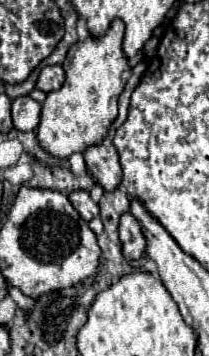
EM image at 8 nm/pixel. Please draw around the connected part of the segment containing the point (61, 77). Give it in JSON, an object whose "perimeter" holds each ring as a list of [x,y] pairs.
{"perimeter":[[[61,64],[55,66],[45,66],[39,74],[37,80],[37,88],[43,92],[51,92],[51,90],[59,90],[61,84],[65,82],[65,70]]]}

